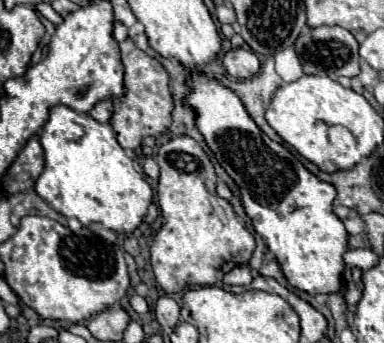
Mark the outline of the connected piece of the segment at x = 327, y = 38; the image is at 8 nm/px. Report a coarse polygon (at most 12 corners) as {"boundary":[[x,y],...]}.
{"boundary":[[340,26],[296,40],[306,74],[336,80],[360,72],[358,42]]}

